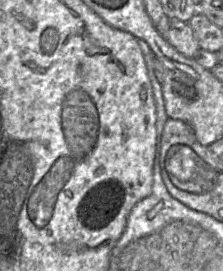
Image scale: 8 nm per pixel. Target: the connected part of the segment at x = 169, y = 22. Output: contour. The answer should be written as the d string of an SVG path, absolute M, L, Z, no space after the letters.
M167 16L156 25L156 29L170 45L188 58L194 59L200 50L193 30L187 22L170 19Z

